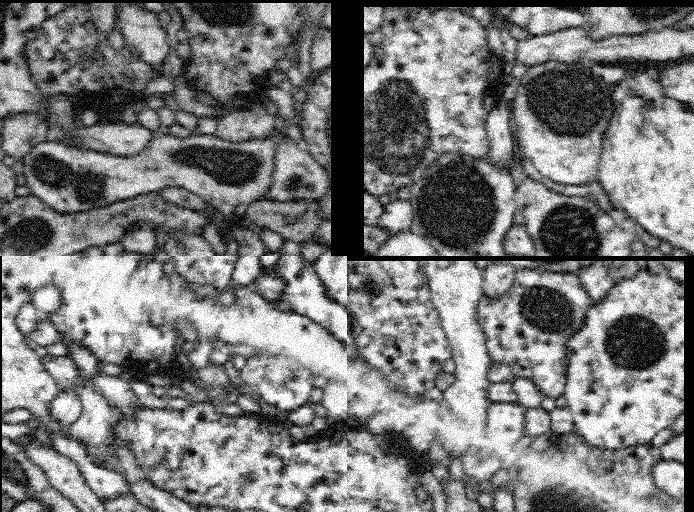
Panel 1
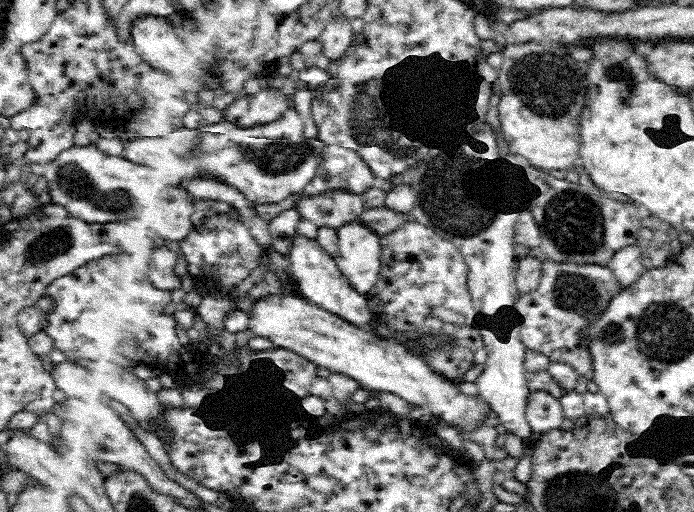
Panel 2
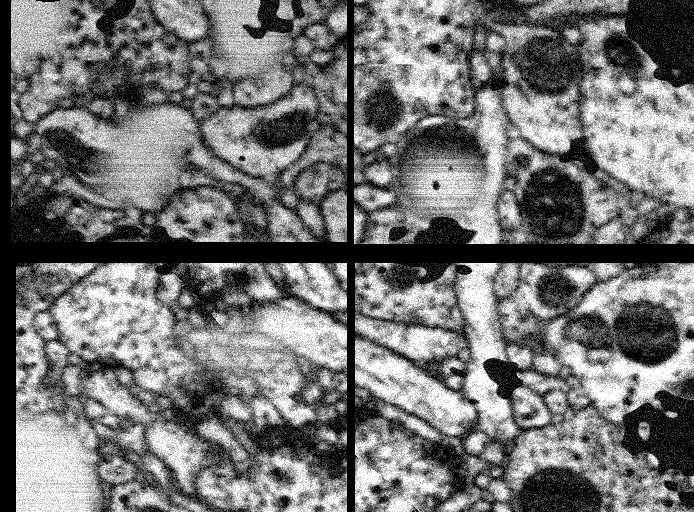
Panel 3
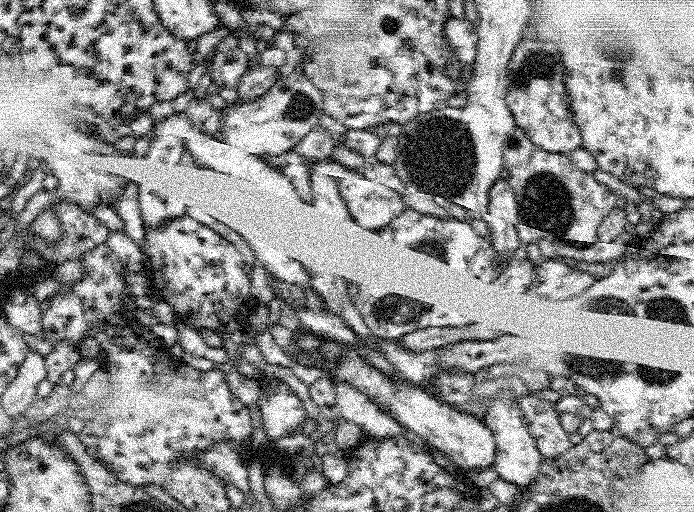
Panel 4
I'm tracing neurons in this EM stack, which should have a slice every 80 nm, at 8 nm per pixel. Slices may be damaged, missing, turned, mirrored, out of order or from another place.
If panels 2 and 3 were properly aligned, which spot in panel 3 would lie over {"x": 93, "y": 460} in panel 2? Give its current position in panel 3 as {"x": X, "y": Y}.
{"x": 105, "y": 485}

